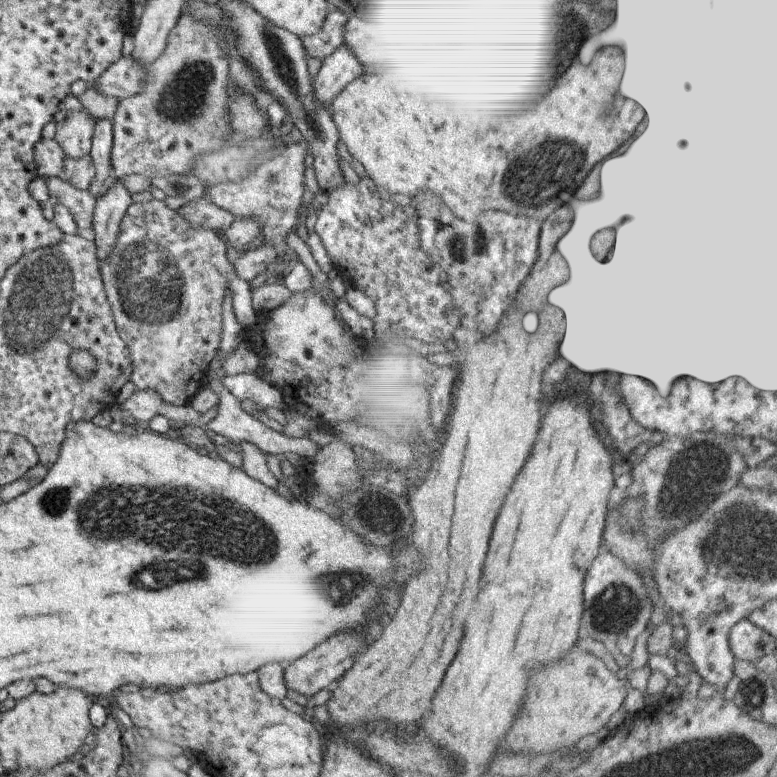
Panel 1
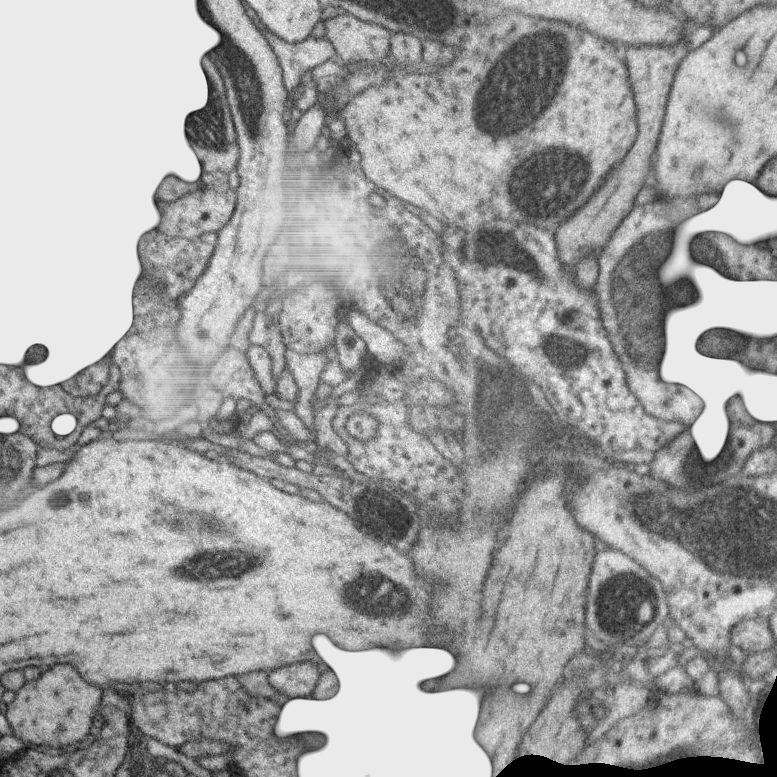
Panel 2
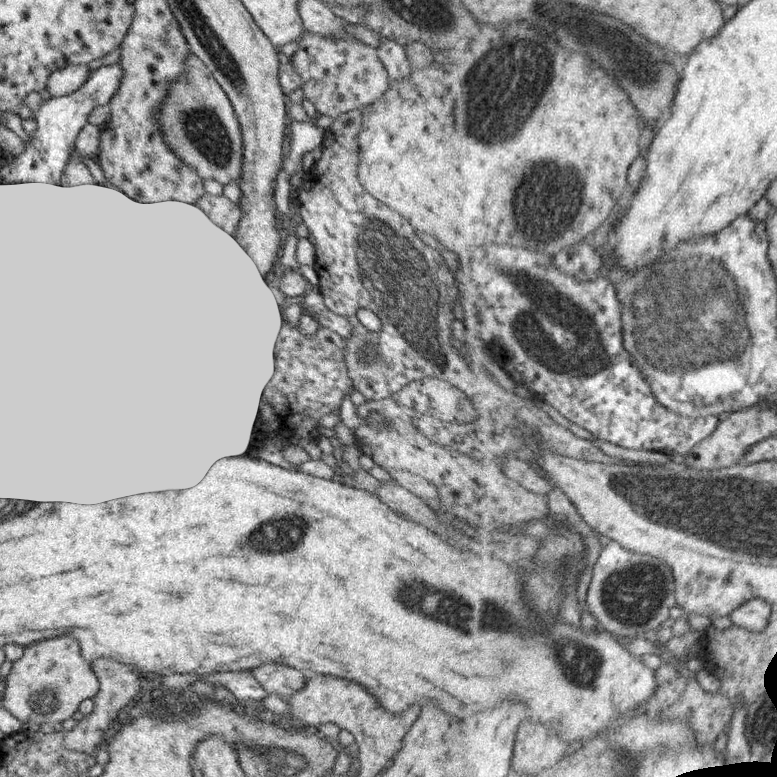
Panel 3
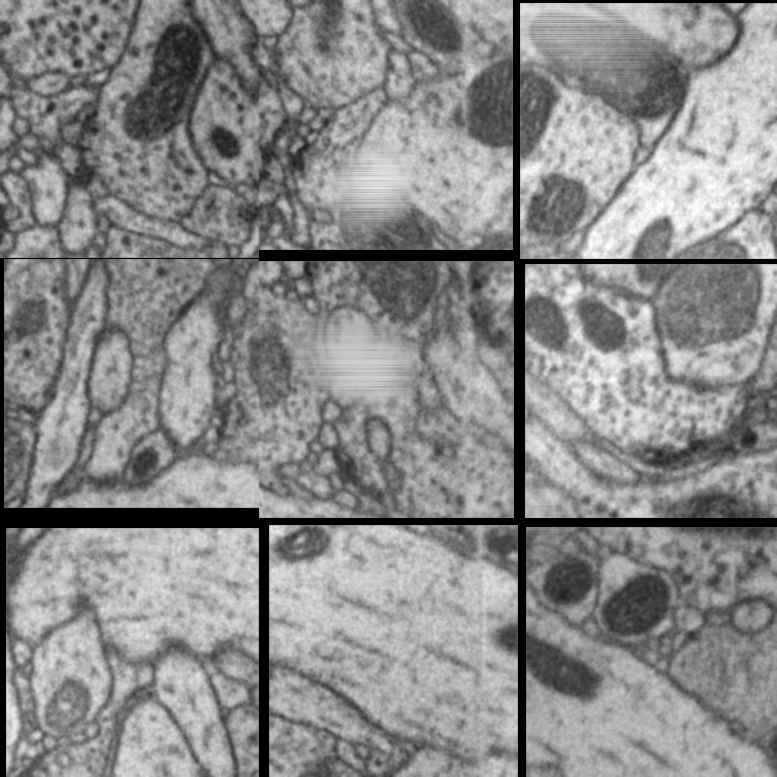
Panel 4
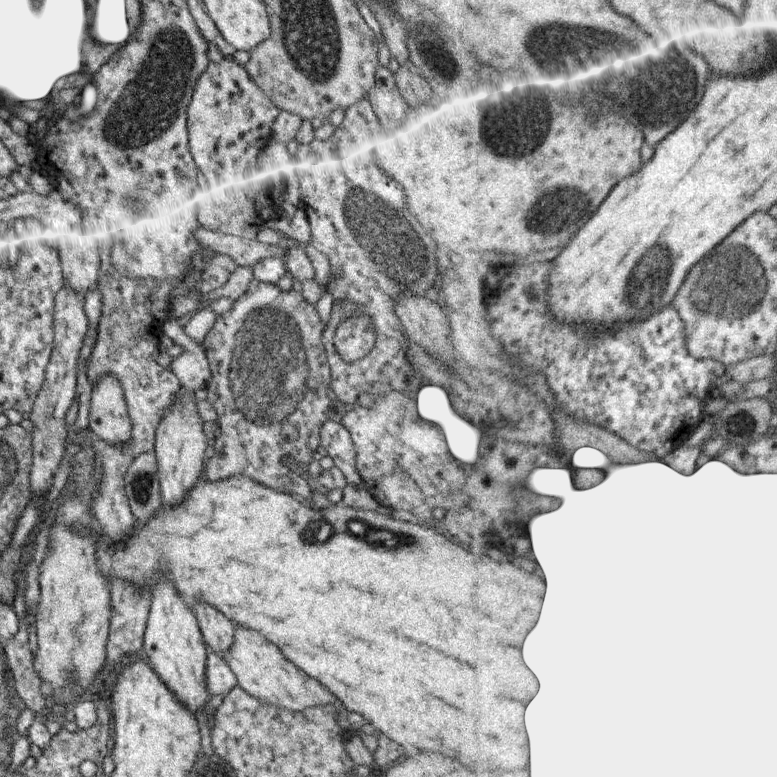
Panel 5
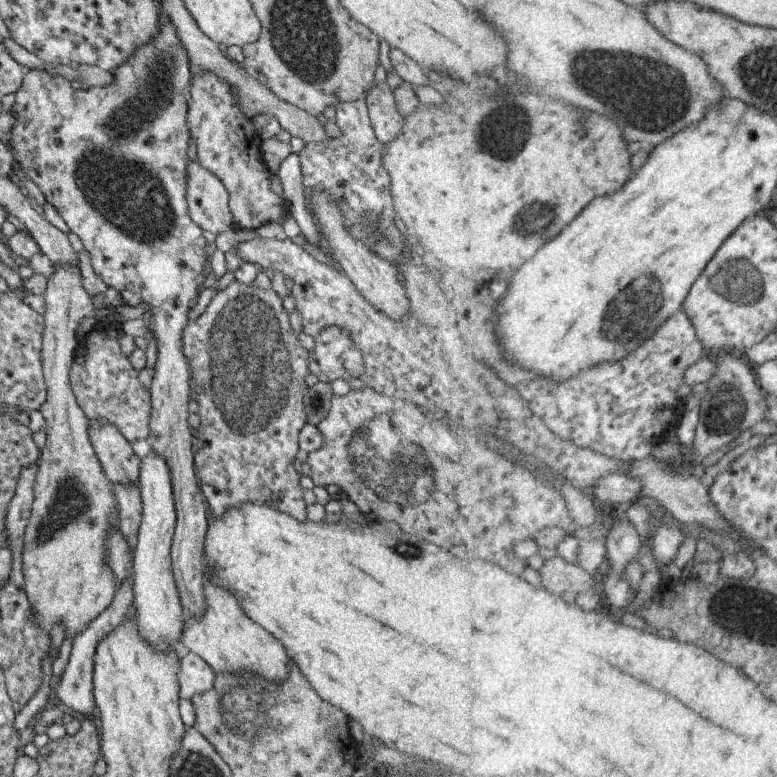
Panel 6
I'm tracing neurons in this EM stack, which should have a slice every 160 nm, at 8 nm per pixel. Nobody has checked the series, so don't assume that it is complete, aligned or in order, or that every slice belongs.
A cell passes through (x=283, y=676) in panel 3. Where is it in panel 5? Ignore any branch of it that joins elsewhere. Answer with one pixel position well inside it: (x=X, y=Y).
(x=217, y=632)

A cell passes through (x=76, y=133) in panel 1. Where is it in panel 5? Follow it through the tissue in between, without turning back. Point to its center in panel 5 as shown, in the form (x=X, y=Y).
(x=78, y=255)

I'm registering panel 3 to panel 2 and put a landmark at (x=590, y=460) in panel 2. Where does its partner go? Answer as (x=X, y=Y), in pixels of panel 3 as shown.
(x=603, y=463)

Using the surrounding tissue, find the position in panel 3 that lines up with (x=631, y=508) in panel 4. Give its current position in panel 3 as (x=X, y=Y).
(x=636, y=500)

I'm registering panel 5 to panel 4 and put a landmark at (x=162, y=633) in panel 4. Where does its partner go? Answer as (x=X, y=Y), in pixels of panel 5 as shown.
(x=163, y=621)

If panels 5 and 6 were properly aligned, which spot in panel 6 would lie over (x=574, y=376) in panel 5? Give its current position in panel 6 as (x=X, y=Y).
(x=567, y=378)

